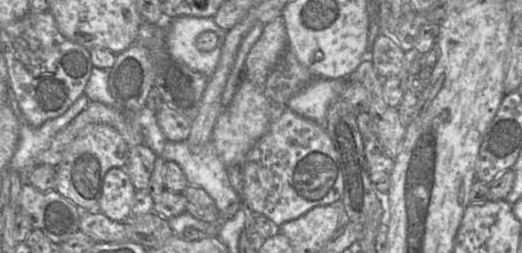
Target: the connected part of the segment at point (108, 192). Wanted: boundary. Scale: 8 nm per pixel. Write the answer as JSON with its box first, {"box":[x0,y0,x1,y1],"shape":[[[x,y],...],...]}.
{"box":[99,168,136,221],"shape":[[[110,168],[103,181],[102,195],[99,199],[99,212],[113,221],[127,221],[136,189],[126,171]]]}

